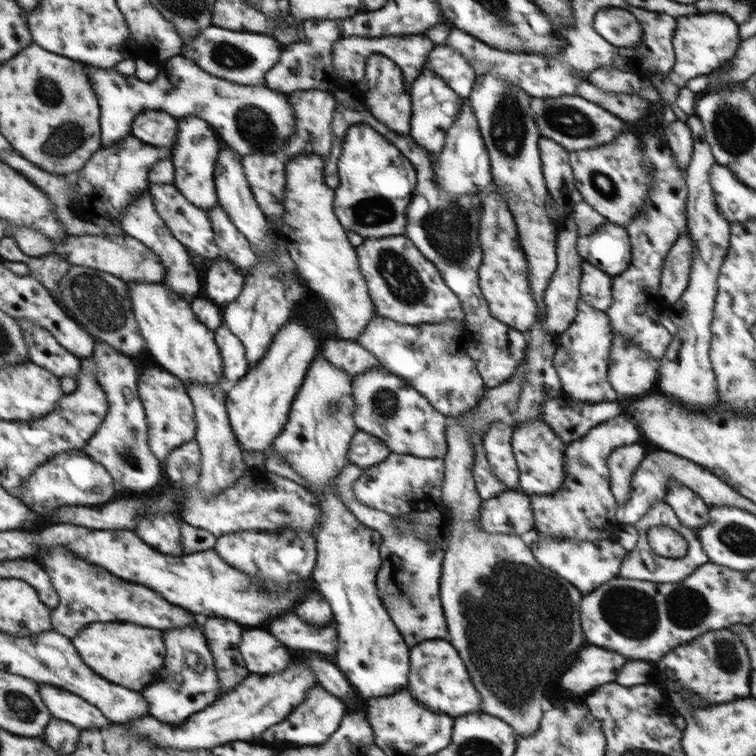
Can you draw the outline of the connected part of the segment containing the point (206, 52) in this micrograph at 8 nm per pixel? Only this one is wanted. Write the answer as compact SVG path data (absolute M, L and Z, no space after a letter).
M212 24L208 28L203 28L188 45L183 45L179 55L192 60L201 69L208 68L212 76L235 81L236 84L265 86L266 74L282 58L284 47L274 36L248 31L234 32L232 29L220 28L219 25Z

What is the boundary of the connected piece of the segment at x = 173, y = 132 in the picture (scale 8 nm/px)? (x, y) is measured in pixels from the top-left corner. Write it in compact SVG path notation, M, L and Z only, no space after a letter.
M142 112L134 124L131 134L142 142L157 146L172 146L178 140L179 121L168 112Z

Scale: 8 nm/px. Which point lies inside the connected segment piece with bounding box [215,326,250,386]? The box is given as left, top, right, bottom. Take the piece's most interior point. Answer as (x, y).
(236, 365)

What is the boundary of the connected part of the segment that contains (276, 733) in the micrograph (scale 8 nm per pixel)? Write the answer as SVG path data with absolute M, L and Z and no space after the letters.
M322 685L313 686L307 691L307 698L303 703L291 712L282 723L264 732L262 740L296 740L290 742L294 746L324 745L339 730L345 716L350 711L350 706L344 700L340 700L334 693L325 689Z

